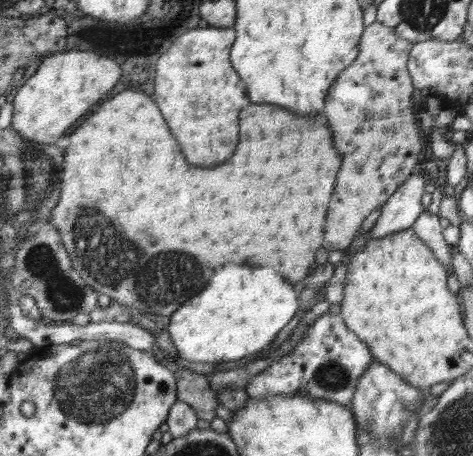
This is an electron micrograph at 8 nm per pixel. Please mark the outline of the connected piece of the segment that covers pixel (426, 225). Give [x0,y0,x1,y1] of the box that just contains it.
[411,211,452,270]

